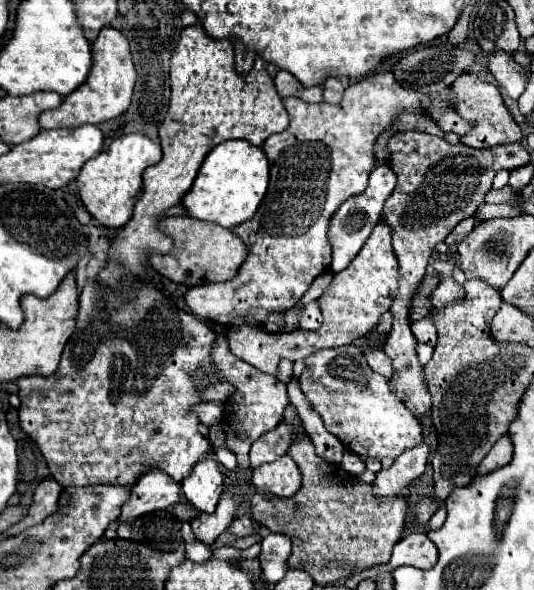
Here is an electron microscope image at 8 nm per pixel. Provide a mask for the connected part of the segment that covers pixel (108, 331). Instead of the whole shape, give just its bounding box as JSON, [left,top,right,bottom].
[17,260,219,488]

